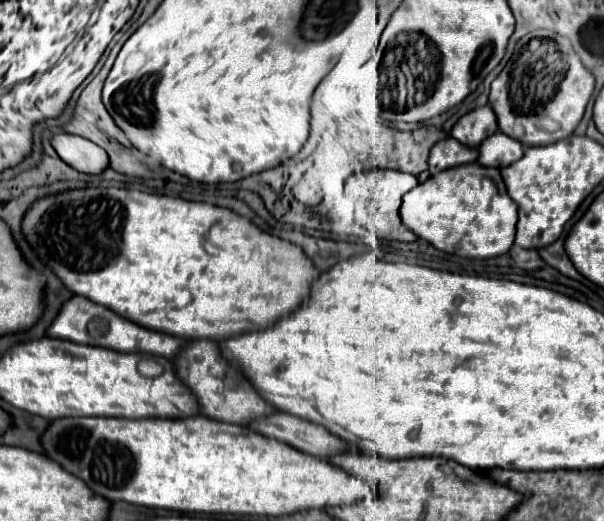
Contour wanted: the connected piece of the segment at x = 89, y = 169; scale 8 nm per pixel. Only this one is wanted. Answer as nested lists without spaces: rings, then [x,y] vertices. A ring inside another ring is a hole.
[[[53,134],[51,146],[59,154],[59,158],[85,174],[99,174],[109,166],[109,158],[103,148],[73,134]]]

